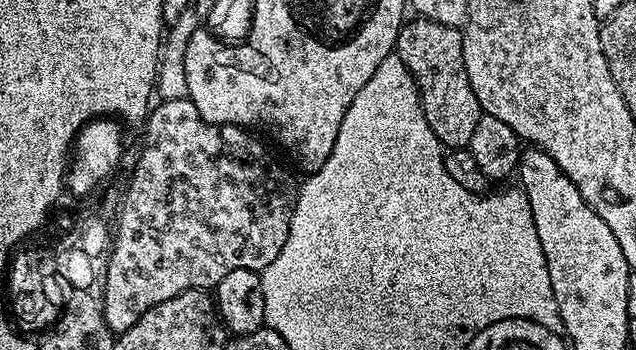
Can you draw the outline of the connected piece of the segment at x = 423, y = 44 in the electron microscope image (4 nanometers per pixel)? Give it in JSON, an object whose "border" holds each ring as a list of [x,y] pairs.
{"border":[[[415,17],[412,20],[412,23],[411,20],[404,22],[399,31],[397,44],[399,59],[411,70],[415,84],[419,86],[419,96],[425,119],[429,121],[429,129],[437,133],[444,148],[466,148],[473,137],[473,129],[477,129],[477,121],[484,113],[477,101],[477,93],[473,93],[473,85],[469,85],[469,73],[465,69],[465,57],[463,56],[463,32],[460,28],[450,27],[432,19]]]}

